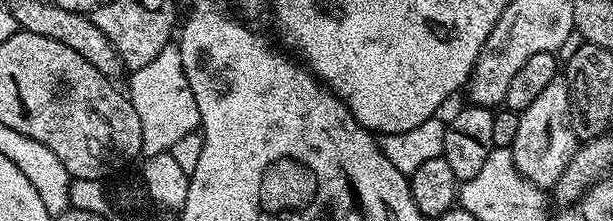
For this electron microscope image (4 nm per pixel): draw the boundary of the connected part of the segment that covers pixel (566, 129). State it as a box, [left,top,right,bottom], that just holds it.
[511,76,579,188]

